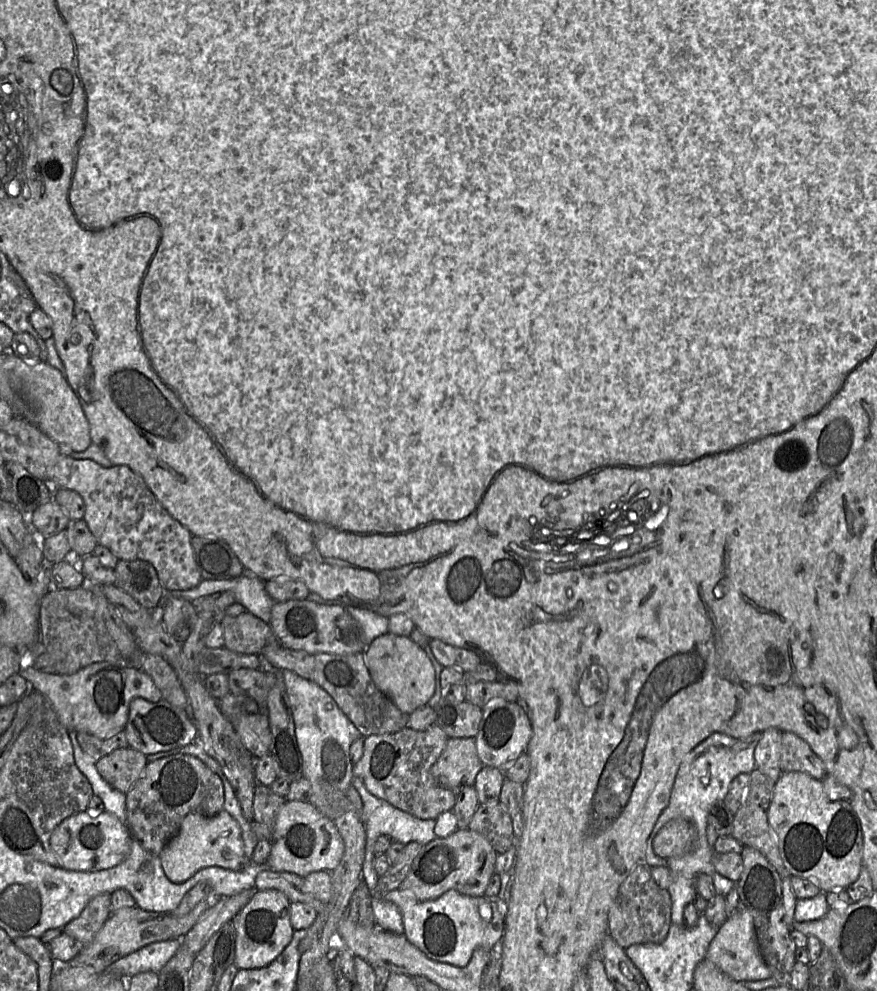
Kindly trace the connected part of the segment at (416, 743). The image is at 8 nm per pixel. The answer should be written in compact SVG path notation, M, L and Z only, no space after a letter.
M435 724L425 731L405 727L394 733L366 736L363 739L363 756L353 765L354 777L360 778L371 794L394 807L422 820L436 820L443 812L451 811L456 801L457 792L439 785L431 774L431 767L445 749L448 739L446 733Z

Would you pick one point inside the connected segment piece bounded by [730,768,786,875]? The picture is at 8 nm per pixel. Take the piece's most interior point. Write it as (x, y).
(751, 828)

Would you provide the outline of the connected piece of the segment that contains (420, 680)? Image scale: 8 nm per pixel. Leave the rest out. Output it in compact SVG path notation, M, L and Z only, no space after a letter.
M387 632L375 638L364 650L365 664L377 688L398 709L411 714L428 704L435 692L435 670L425 650L408 636Z

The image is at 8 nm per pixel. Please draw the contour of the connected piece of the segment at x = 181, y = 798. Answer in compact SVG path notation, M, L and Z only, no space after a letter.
M175 754L148 762L141 776L126 795L126 825L132 838L159 855L178 832L186 815L214 816L224 810L224 786L221 778L200 759Z

